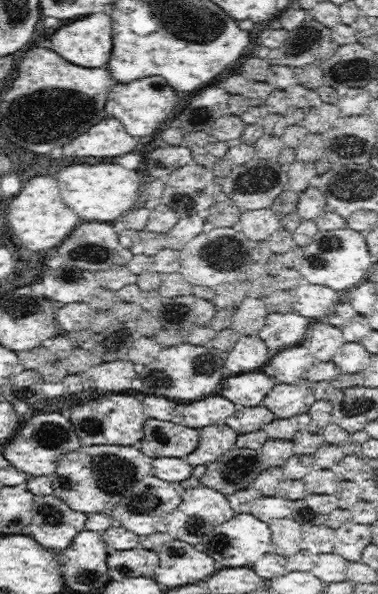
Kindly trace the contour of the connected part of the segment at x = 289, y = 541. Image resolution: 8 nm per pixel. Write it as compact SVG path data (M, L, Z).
M274 518L269 523L272 529L272 543L278 555L294 555L300 551L302 526L294 519Z

